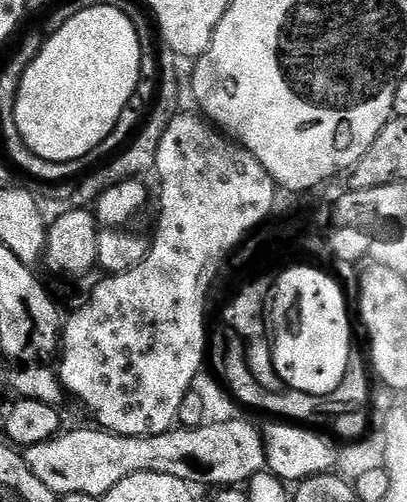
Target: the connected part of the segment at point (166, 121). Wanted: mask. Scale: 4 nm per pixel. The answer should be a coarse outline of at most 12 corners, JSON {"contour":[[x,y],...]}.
{"contour":[[167,67],[151,116],[118,155],[78,180],[75,209],[118,183],[154,172],[165,129],[180,113]]}

